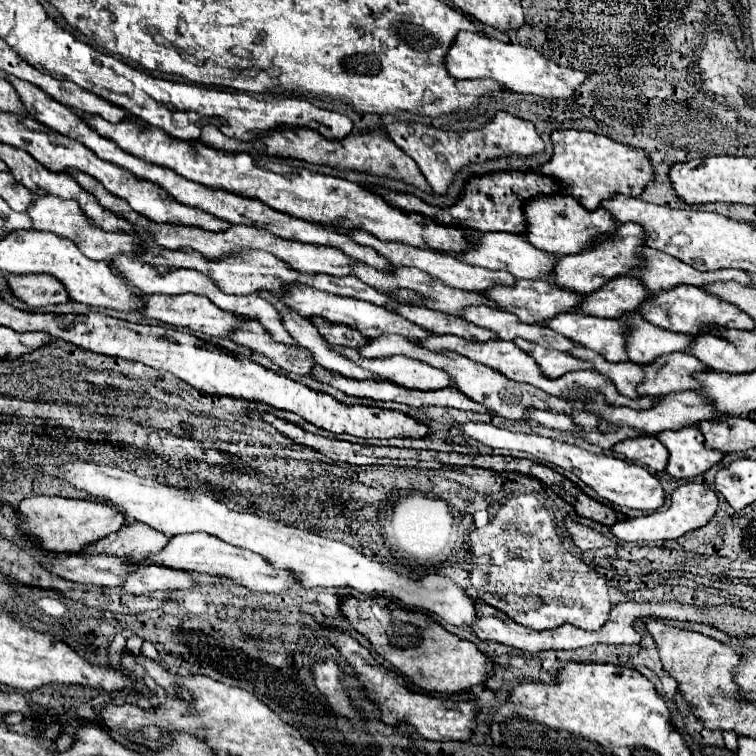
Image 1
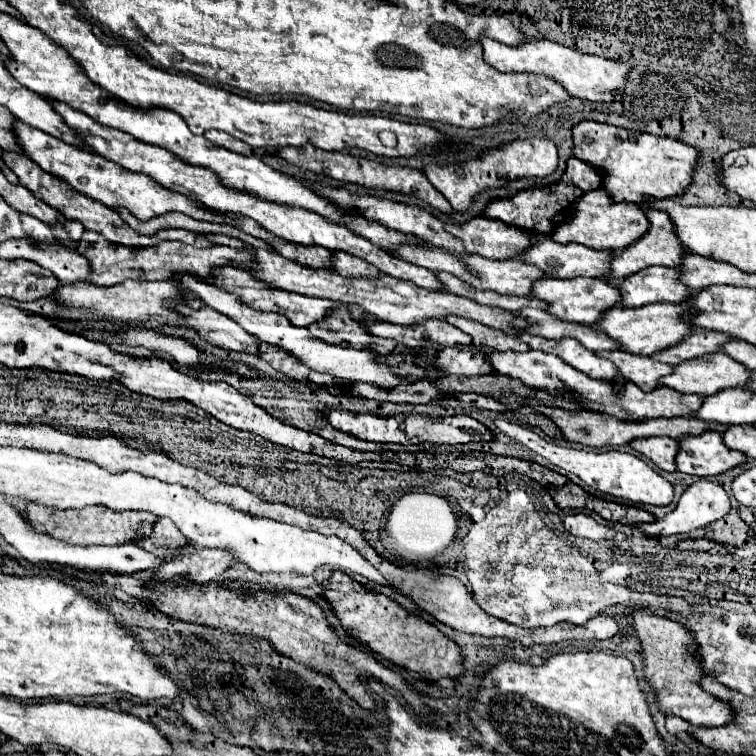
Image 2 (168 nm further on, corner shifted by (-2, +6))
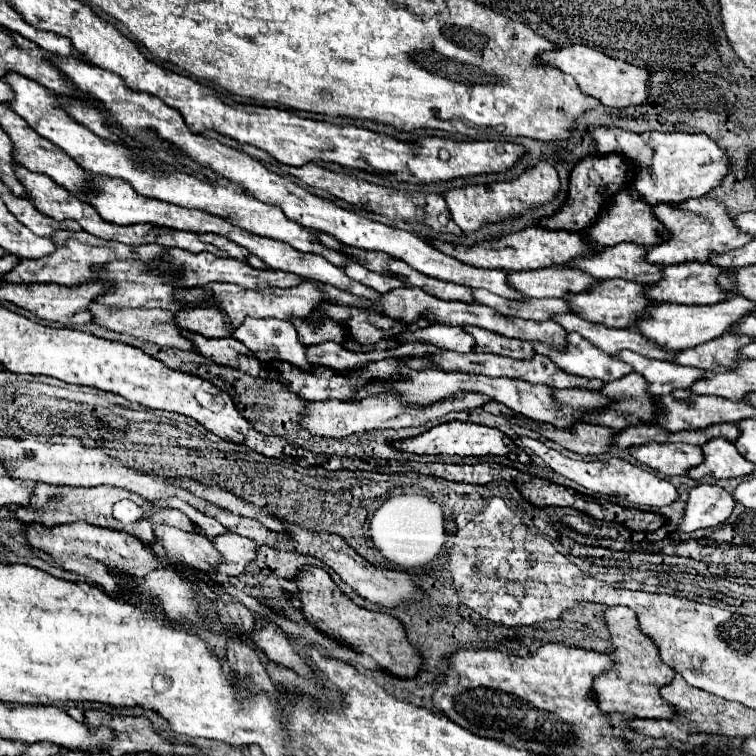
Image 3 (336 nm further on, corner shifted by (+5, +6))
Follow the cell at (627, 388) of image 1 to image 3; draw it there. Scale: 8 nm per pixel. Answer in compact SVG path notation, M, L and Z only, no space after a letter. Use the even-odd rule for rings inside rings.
M621 350L617 358L629 366L633 366L635 372L639 372L647 380L647 390L653 396L669 394L669 390L675 388L689 388L691 382L699 380L707 372L697 370L697 368L685 368L677 366L669 360L653 360L647 356L637 356L633 352Z

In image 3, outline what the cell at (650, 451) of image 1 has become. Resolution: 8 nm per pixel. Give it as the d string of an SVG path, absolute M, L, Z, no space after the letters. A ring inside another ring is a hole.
M643 444L631 446L629 454L641 464L665 474L685 476L685 470L697 466L703 460L701 448L691 444Z

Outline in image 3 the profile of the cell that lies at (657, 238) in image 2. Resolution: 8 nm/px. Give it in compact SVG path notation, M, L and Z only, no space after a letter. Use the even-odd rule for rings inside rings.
M695 198L685 204L655 204L653 216L667 228L669 238L651 246L645 260L655 266L683 264L683 262L707 262L711 252L729 252L749 242L747 234L741 234L731 220L731 214L719 202L711 198Z

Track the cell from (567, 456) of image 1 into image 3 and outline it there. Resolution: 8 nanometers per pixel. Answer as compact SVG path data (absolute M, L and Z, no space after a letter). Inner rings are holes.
M519 436L519 440L533 454L537 454L539 458L543 458L545 464L551 470L555 470L557 474L561 474L561 476L565 476L565 478L569 478L569 480L585 486L587 490L591 490L595 494L619 496L619 498L629 500L631 504L651 506L651 508L667 506L673 500L677 500L677 490L675 490L675 486L671 482L667 482L665 478L661 478L661 476L657 476L653 472L647 472L647 470L643 470L639 466L633 466L627 460L621 460L621 458L609 458L609 460L573 460L573 458L567 458L561 452L545 446L541 440L533 440L533 438L527 438L527 436Z

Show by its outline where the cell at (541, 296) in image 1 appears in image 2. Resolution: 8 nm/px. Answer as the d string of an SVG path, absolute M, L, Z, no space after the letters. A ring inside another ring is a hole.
M540 278L534 282L534 296L548 302L548 312L570 322L580 324L596 324L604 310L612 306L620 306L620 290L614 284L604 282L600 278L576 278L576 280L554 280L554 278Z

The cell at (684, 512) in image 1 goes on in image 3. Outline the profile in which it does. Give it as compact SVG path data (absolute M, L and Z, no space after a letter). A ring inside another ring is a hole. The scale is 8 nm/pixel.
M699 484L691 488L685 502L685 512L677 524L679 532L693 532L699 528L719 526L735 508L735 500L729 492L715 484Z

